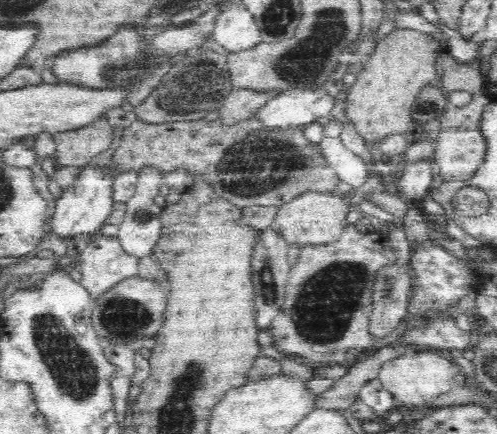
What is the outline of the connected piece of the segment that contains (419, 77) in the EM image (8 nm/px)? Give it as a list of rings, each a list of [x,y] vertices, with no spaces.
[[[396,28],[378,41],[375,52],[356,75],[356,81],[350,88],[347,99],[341,104],[358,136],[361,136],[366,144],[377,146],[385,136],[414,133],[415,122],[411,117],[411,108],[424,86],[437,83],[435,56],[444,51],[440,40],[411,29]]]

